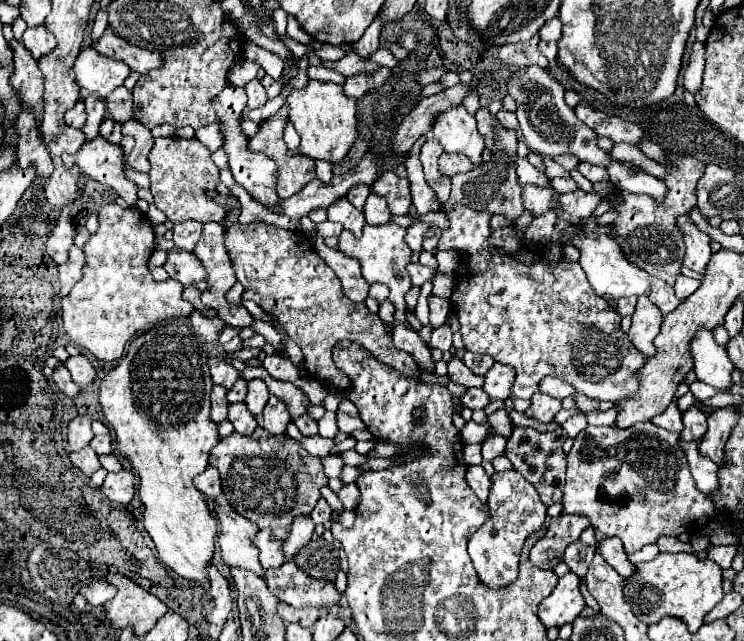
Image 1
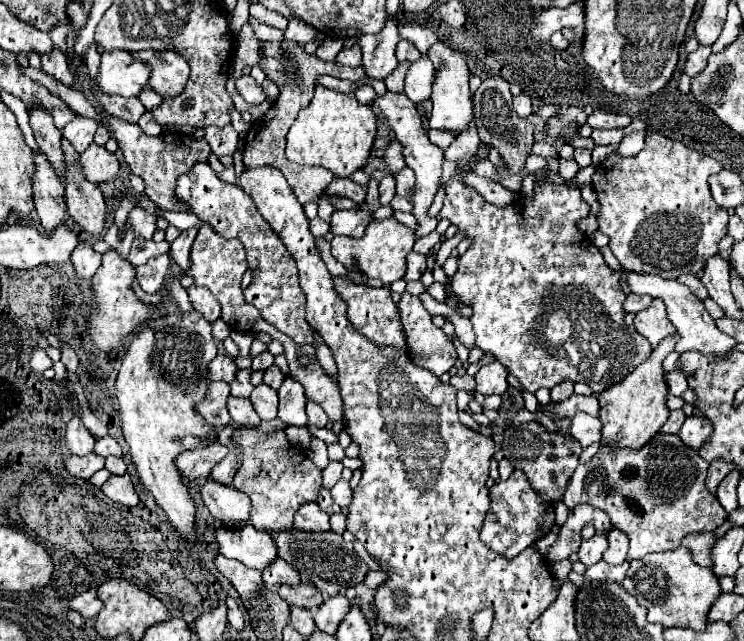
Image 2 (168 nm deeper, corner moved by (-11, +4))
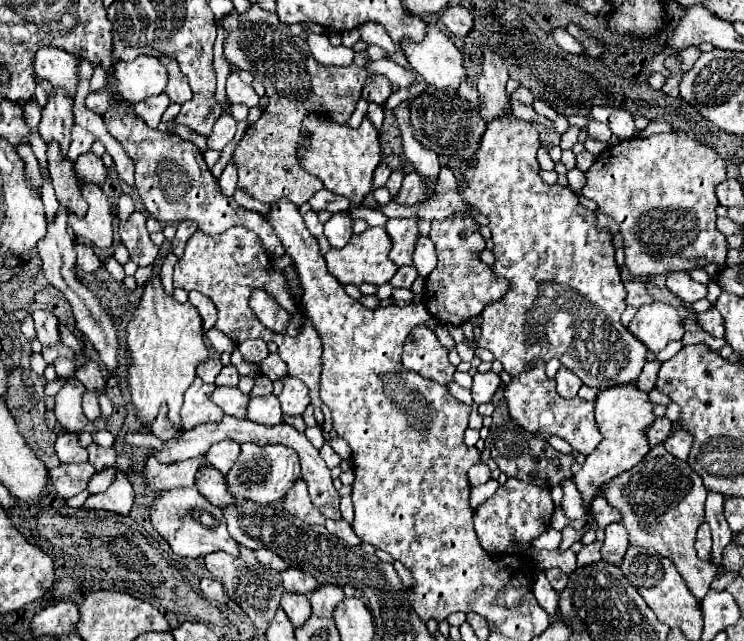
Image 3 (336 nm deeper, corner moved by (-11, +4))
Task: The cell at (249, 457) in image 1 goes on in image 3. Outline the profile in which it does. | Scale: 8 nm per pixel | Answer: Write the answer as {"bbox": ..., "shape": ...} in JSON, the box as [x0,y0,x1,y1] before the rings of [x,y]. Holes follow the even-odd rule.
{"bbox":[143,456,205,492],"shape":[[[199,456],[199,458],[193,458],[193,460],[163,466],[155,458],[151,458],[145,464],[145,470],[143,470],[143,482],[153,492],[187,488],[187,486],[195,484],[195,474],[197,474],[197,470],[203,462],[205,462],[205,456]]]}

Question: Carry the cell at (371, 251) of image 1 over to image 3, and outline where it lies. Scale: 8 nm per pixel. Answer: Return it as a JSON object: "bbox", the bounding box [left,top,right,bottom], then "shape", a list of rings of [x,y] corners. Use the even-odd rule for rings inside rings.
{"bbox":[325,228,398,286],"shape":[[[367,228],[363,234],[357,234],[353,236],[347,246],[343,248],[331,248],[327,254],[325,254],[325,262],[327,262],[327,268],[329,272],[343,284],[359,284],[371,283],[377,286],[385,284],[391,280],[391,276],[395,274],[398,267],[393,264],[393,261],[389,259],[389,252],[392,248],[391,240],[385,228]]]}

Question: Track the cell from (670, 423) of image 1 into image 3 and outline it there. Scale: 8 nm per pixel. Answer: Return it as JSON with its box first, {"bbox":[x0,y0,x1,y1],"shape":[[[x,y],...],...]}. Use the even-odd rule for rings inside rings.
{"bbox":[645,418,671,448],"shape":[[[655,418],[653,424],[649,428],[645,428],[645,436],[647,436],[647,442],[651,448],[661,444],[663,440],[667,440],[669,434],[671,434],[671,422],[667,418]]]}

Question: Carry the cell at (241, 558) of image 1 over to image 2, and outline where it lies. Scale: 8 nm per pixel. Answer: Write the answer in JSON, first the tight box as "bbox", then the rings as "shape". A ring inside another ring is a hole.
{"bbox":[201,482,251,528],"shape":[[[207,482],[201,488],[201,496],[211,516],[219,524],[227,524],[227,528],[235,528],[239,524],[249,522],[251,516],[251,500],[247,494],[237,488],[223,486],[217,482]]]}

